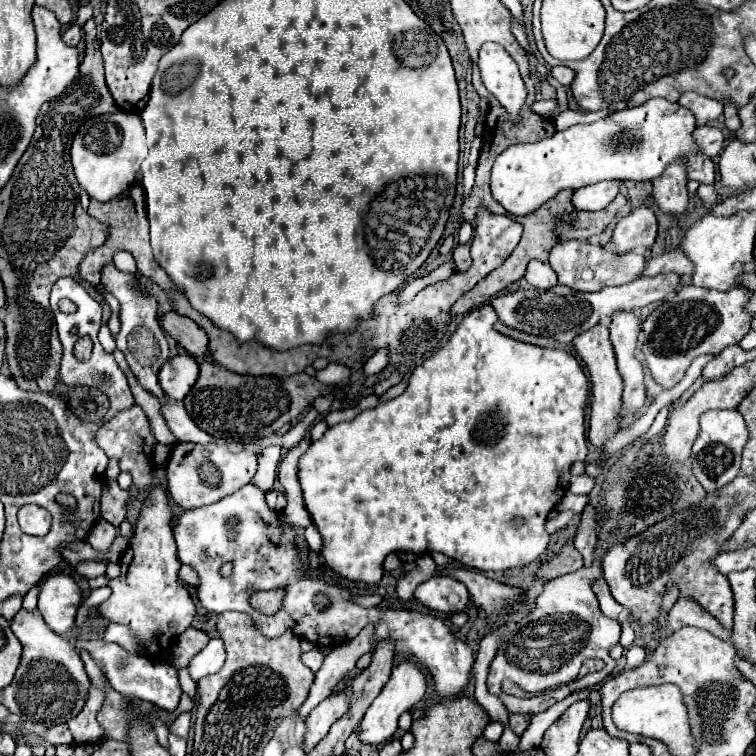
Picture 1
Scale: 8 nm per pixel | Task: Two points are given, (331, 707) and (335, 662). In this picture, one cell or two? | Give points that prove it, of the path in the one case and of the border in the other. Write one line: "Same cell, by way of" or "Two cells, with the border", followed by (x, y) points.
Two cells, with the border (305, 719), (322, 700), (325, 700), (337, 690)

